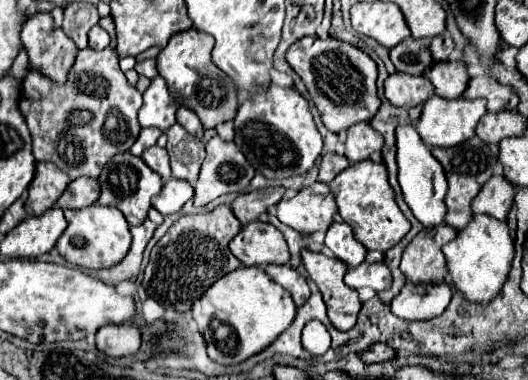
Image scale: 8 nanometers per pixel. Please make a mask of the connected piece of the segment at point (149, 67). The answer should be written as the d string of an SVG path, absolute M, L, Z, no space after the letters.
M146 59L146 61L140 61L140 63L136 63L136 67L134 67L140 75L144 75L144 77L148 77L148 79L152 79L152 77L156 77L158 75L158 71L156 71L156 61L154 59Z

